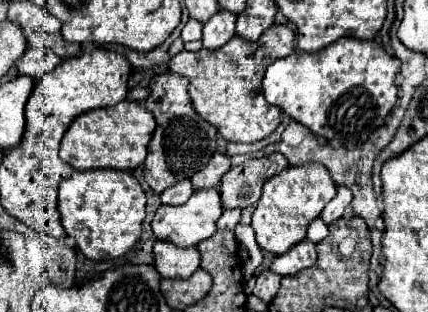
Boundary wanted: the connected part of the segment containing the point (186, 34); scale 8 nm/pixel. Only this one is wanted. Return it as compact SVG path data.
M189 19L181 31L181 39L187 43L187 41L197 41L201 39L201 27L203 23L197 21L197 19Z

